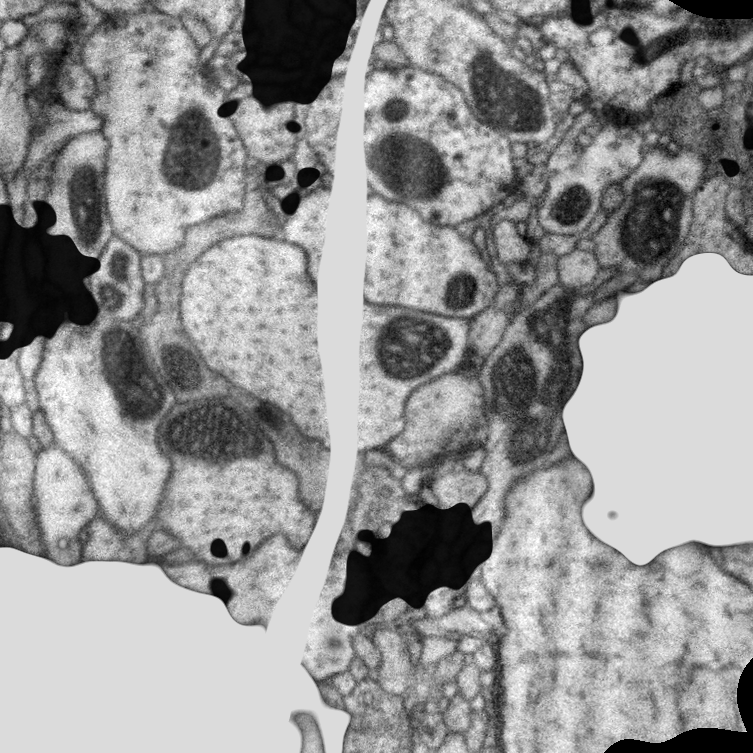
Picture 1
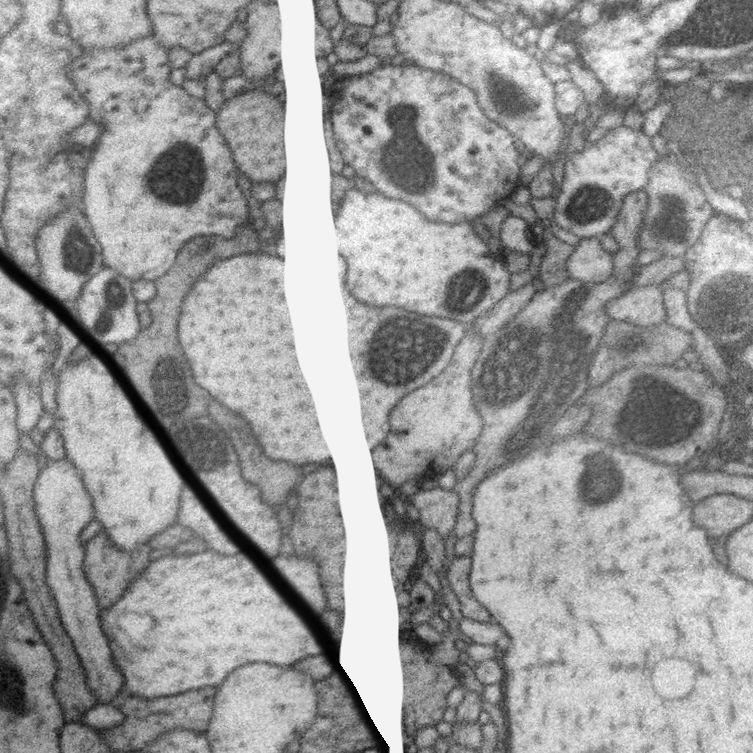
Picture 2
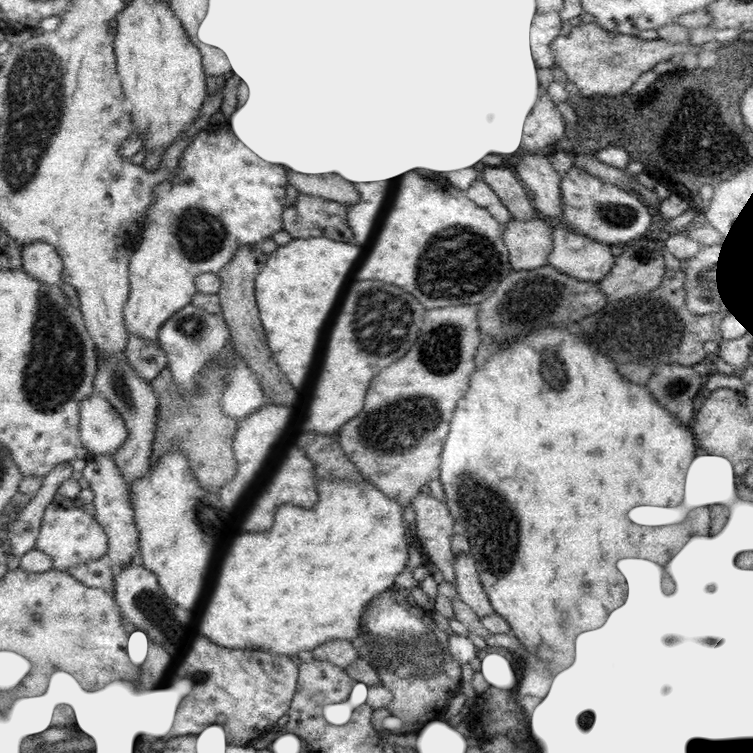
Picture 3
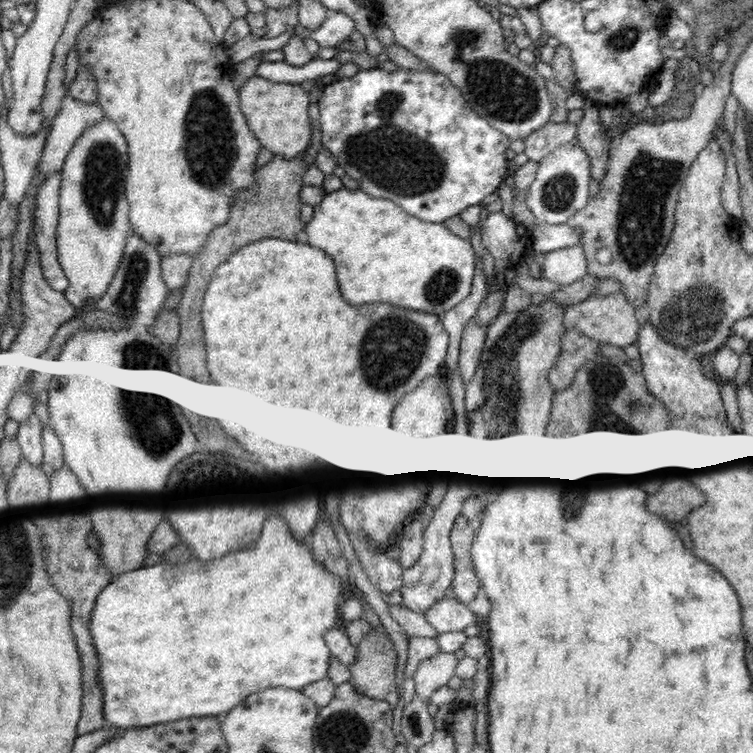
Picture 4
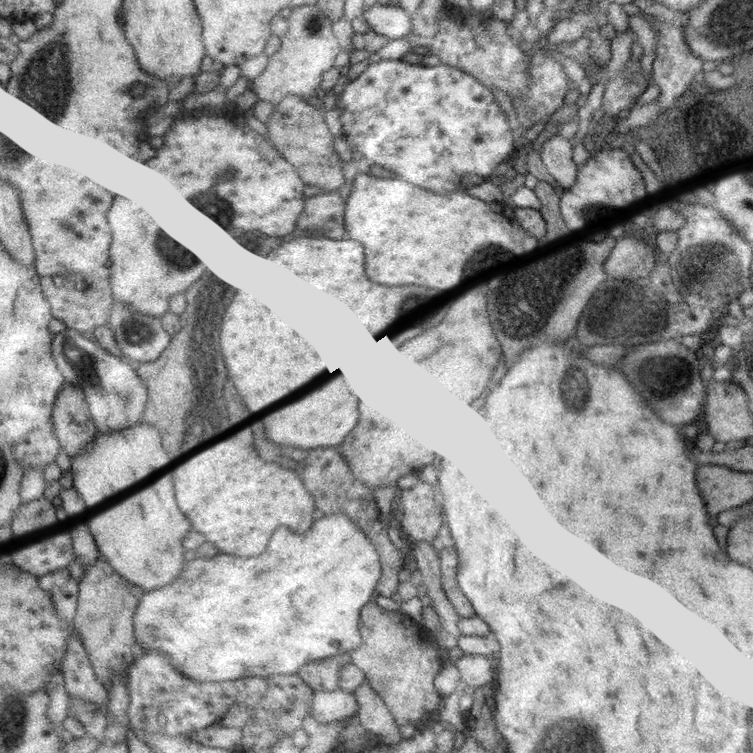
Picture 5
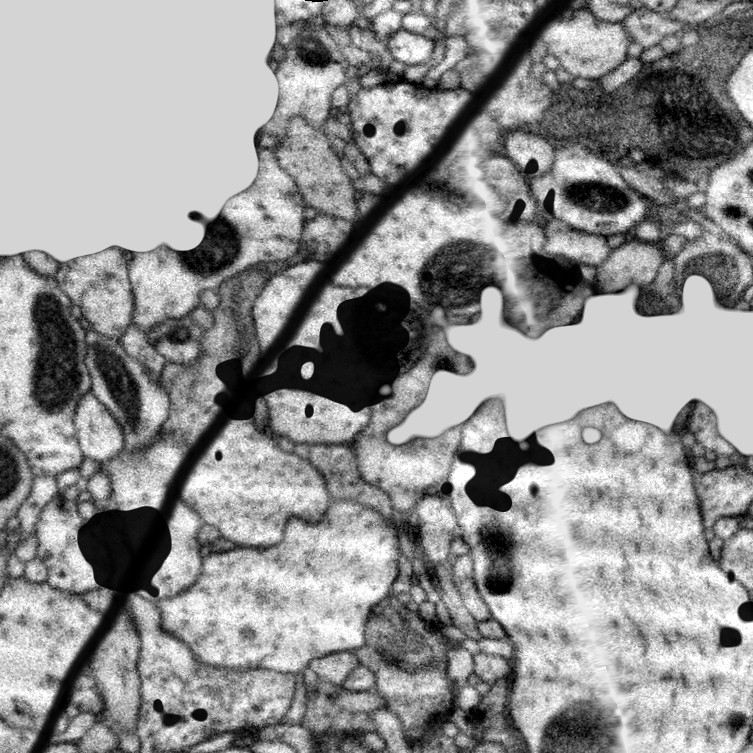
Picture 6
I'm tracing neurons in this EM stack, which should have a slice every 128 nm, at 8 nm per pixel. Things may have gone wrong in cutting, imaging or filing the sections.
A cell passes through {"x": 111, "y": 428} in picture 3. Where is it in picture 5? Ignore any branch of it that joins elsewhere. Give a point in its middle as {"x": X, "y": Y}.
{"x": 74, "y": 427}

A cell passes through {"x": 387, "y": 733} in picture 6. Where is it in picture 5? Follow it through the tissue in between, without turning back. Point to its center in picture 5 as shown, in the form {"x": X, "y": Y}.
{"x": 373, "y": 715}

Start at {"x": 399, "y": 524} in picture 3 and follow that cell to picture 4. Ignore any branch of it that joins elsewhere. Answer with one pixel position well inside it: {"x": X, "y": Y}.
{"x": 166, "y": 646}

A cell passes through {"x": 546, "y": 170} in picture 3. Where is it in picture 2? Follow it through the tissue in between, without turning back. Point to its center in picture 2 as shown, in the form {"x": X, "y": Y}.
{"x": 436, "y": 35}

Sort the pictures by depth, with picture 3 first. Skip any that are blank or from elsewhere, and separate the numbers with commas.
3, 6, 5, 2, 1, 4

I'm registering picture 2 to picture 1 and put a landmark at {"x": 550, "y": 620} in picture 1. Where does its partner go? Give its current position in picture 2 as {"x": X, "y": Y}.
{"x": 548, "y": 626}

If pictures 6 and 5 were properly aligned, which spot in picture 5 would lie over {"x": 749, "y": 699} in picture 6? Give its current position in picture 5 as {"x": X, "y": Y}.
{"x": 738, "y": 723}

